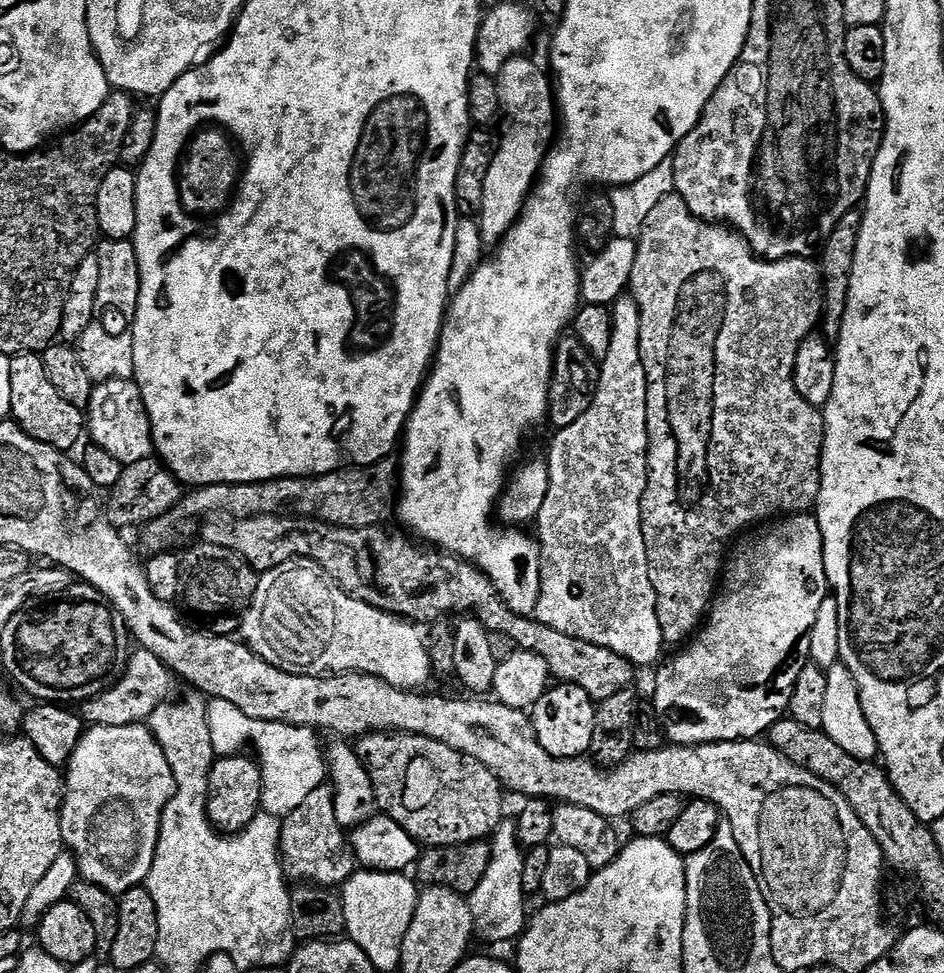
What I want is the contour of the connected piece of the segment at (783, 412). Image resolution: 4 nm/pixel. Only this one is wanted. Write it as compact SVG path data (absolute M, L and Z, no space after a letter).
M673 194L662 198L662 202L654 206L653 212L646 217L646 226L642 226L642 234L636 245L630 295L635 300L642 318L640 353L648 383L648 485L640 507L642 534L646 542L650 582L656 591L658 626L662 626L665 645L683 645L701 627L713 603L726 557L737 537L747 533L747 528L751 524L763 525L773 518L804 514L816 507L816 499L820 493L820 459L824 449L824 418L821 409L810 406L810 402L806 402L806 398L798 394L798 386L794 382L794 366L802 342L817 331L824 315L824 273L819 263L812 258L790 256L787 260L766 260L757 256L739 232L733 232L727 226L713 224L707 220L699 220L688 209L683 198Z

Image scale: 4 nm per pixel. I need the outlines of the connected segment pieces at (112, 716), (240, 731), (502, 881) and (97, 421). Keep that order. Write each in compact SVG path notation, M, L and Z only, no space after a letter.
M136 650L136 653L129 658L128 669L125 670L124 677L122 676L123 672L111 686L83 701L85 704L78 708L81 720L89 725L130 726L131 724L143 724L148 717L154 714L154 710L158 710L158 706L169 703L171 696L168 695L172 692L174 673L154 654Z
M217 699L208 704L208 721L210 742L217 757L243 753L248 743L256 747L255 755L264 780L260 804L263 815L289 816L298 810L298 806L302 806L302 802L306 802L306 797L312 791L318 790L318 786L329 779L326 752L323 747L320 749L320 740L316 737L319 735L313 729L301 728L298 724L255 720L242 714L238 706Z
M505 818L500 821L490 838L491 856L489 869L485 877L478 882L478 887L469 893L468 904L473 916L474 934L494 944L515 941L527 927L526 899L522 886L522 873L525 869L525 851L517 836L515 819Z
M135 379L101 380L93 387L91 402L86 409L86 432L91 443L106 450L106 454L114 454L114 458L118 458L118 462L122 465L142 462L153 455L152 423L148 417L148 407L144 404L140 387L137 386Z

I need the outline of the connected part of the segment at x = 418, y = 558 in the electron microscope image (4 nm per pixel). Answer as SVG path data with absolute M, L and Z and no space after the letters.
M255 516L254 518L248 519L227 519L226 522L218 522L219 520L207 521L202 527L202 536L200 536L201 541L205 544L212 544L218 546L225 546L228 550L232 550L240 557L245 558L246 562L252 569L254 569L258 574L263 574L274 569L282 562L287 560L313 560L318 562L318 566L322 566L322 570L326 570L326 574L330 574L330 578L334 578L334 582L338 582L338 586L342 586L342 590L346 590L354 598L358 598L362 602L366 602L370 606L375 608L383 608L385 612L391 612L393 616L397 618L403 618L409 622L415 622L420 626L431 626L437 622L443 621L445 619L444 612L464 612L460 614L471 614L475 619L482 622L482 626L486 626L486 630L493 634L499 634L501 632L504 636L509 636L513 640L515 647L522 651L532 651L534 654L541 655L542 658L546 660L546 664L549 666L551 675L555 677L557 681L573 684L578 686L582 690L586 690L586 694L590 694L590 698L594 701L605 700L606 698L611 698L613 694L618 694L622 690L627 688L632 688L634 682L632 682L632 672L634 672L634 665L625 658L622 654L616 654L614 650L610 650L606 646L598 646L594 642L586 642L585 640L579 640L574 638L570 634L562 634L558 630L554 630L550 626L546 626L542 621L535 619L530 616L525 616L521 614L517 609L512 608L507 604L506 601L500 596L500 591L494 586L494 582L491 578L484 573L481 568L476 567L475 564L469 562L469 560L463 560L460 556L453 556L451 552L446 552L443 550L437 550L432 546L425 546L423 543L417 542L411 535L405 534L403 531L392 532L388 536L387 527L377 526L375 528L342 528L338 524L325 524L323 520L318 520L315 518L300 518L287 528L286 525L280 524L282 522L280 516Z

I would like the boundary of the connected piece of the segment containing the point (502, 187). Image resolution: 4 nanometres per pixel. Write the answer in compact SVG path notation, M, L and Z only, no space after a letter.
M521 54L508 60L495 77L500 106L506 120L508 116L508 129L504 137L499 137L494 162L490 162L490 170L486 174L486 186L482 186L478 223L485 245L495 245L520 219L524 205L537 183L540 169L544 167L544 160L557 139L558 109L554 99L554 84L544 75L531 55Z

